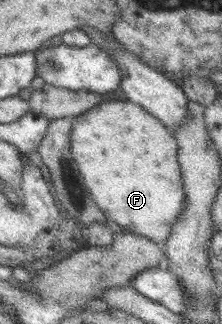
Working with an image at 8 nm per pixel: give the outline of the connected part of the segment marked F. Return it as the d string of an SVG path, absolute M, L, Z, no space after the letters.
M124 99L104 102L73 119L71 151L86 180L86 188L96 204L120 227L155 240L161 246L169 239L171 226L179 217L185 203L182 170L178 164L178 143L171 130L144 108Z

